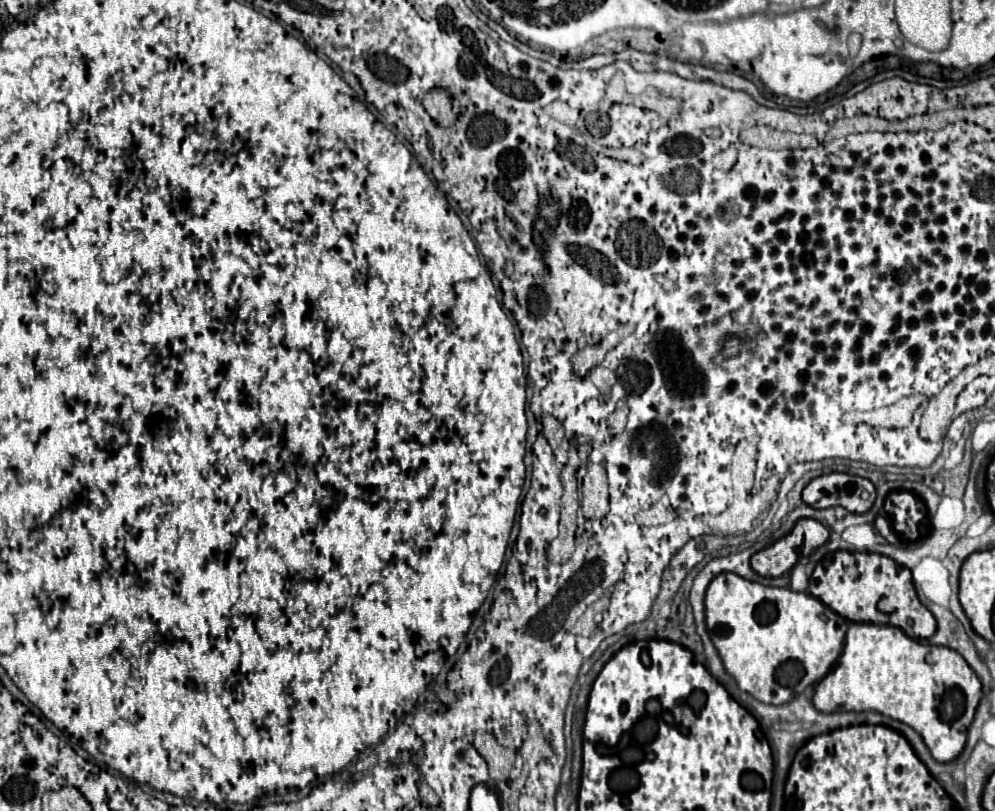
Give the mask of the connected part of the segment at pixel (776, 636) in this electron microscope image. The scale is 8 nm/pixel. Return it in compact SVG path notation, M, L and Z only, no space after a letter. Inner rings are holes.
M723 572L715 576L707 588L705 598L707 630L725 670L737 680L743 692L749 692L765 704L785 704L799 696L807 686L817 684L827 670L837 662L843 650L843 638L847 634L847 620L833 612L829 606L821 604L809 592L793 592L789 588L773 588L757 582L749 582L737 574Z

